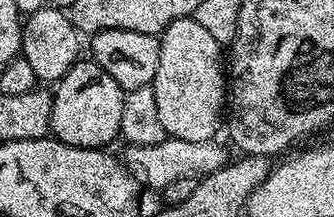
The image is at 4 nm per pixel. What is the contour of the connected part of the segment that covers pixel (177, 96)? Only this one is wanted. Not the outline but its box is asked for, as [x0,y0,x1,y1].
[151,17,227,141]

